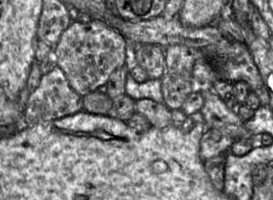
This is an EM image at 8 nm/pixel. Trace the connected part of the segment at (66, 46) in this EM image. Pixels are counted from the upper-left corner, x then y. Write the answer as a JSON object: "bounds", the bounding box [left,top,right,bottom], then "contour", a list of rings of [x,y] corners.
{"bounds":[54,19,127,97],"contour":[[[92,19],[88,23],[74,20],[54,46],[54,55],[56,65],[64,72],[71,88],[83,97],[104,86],[111,74],[125,65],[127,40],[100,19]]]}

